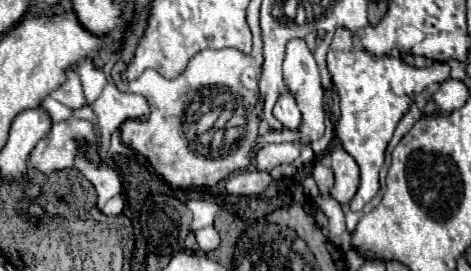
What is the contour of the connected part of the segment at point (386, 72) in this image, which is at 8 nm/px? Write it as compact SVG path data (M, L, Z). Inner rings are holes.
M344 26L336 28L332 36L326 64L334 90L340 98L340 120L336 122L336 136L344 150L360 166L360 188L350 202L350 210L360 212L380 188L378 172L384 166L386 146L392 140L398 122L410 110L410 102L430 84L444 82L450 74L450 66L434 62L430 68L416 68L406 64L402 58L376 56L364 46L358 46L354 34Z

